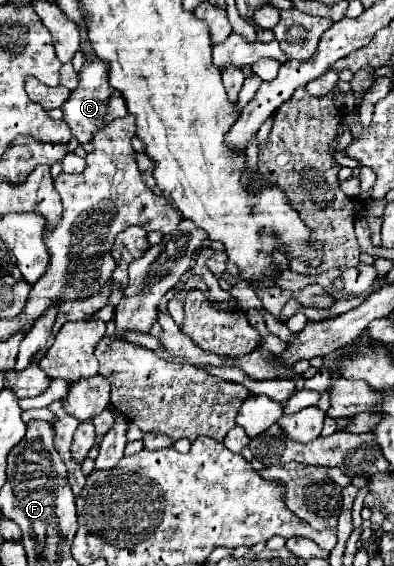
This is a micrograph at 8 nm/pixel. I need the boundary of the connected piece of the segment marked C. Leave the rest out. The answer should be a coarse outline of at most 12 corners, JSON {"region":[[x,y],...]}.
{"region":[[85,62],[61,106],[73,138],[91,142],[127,116],[107,80],[109,66]]}

